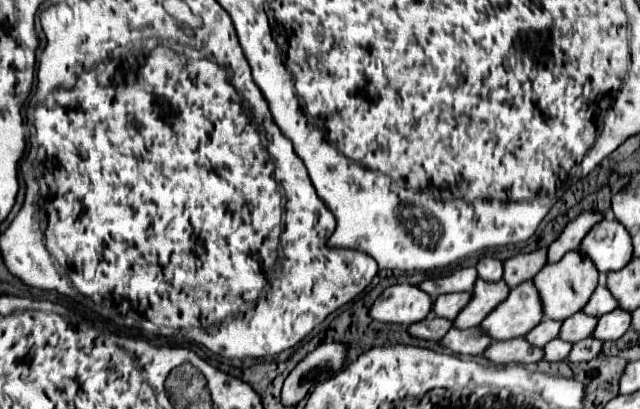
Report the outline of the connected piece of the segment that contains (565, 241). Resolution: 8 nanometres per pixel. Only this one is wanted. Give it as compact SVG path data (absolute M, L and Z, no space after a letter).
M581 213L577 219L573 219L561 233L561 237L549 245L547 249L547 263L557 263L565 253L579 249L579 241L587 235L587 229L591 229L591 225L599 223L599 219L603 219L601 213Z

